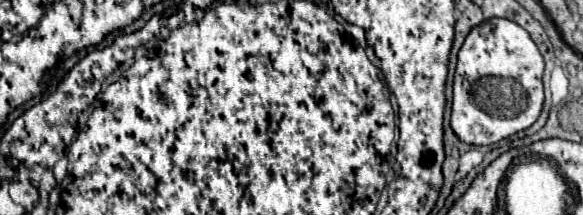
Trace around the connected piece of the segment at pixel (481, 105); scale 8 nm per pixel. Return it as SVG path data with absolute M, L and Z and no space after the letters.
M488 19L476 25L458 51L452 101L452 131L470 145L492 145L528 129L540 115L544 57L530 35L510 19Z

